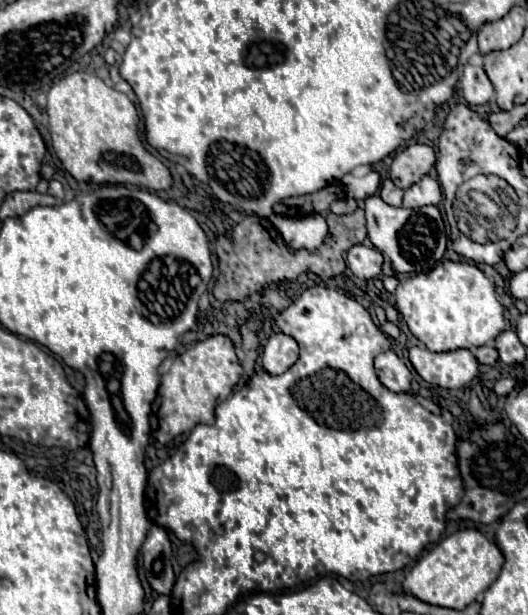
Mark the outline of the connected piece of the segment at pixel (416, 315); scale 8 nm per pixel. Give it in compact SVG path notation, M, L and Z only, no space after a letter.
M440 262L430 272L414 274L406 282L400 282L396 288L396 308L408 324L410 332L430 350L430 352L452 352L458 348L474 350L490 344L506 326L502 304L496 300L494 284L472 264L462 262Z

